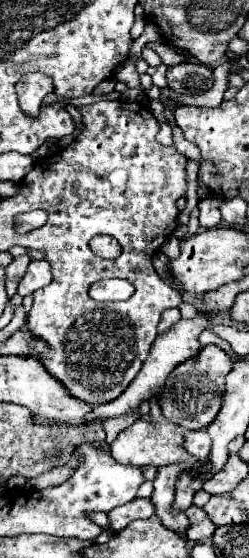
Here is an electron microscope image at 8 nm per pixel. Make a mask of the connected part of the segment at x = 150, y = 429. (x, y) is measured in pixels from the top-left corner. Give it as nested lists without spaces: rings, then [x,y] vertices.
[[[152,400],[152,408],[150,408],[150,416],[154,416],[152,422],[146,422],[146,420],[136,420],[130,428],[122,430],[118,434],[118,438],[110,444],[110,450],[112,450],[112,456],[116,462],[120,464],[132,464],[132,466],[166,466],[166,464],[172,464],[172,462],[184,462],[184,464],[198,464],[198,460],[190,454],[186,454],[182,450],[182,442],[184,442],[184,434],[186,430],[184,428],[178,428],[176,424],[166,424],[160,408],[158,408],[158,402]]]

